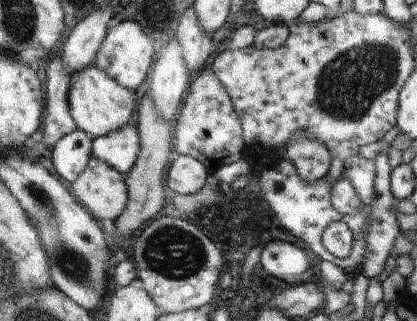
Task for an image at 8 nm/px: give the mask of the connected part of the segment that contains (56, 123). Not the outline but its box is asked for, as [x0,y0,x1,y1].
[41,54,79,153]

